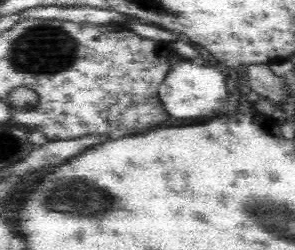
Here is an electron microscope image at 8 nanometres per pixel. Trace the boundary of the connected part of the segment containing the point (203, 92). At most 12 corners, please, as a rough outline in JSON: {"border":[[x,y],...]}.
{"border":[[173,60],[159,86],[164,110],[197,118],[229,102],[227,76]]}

